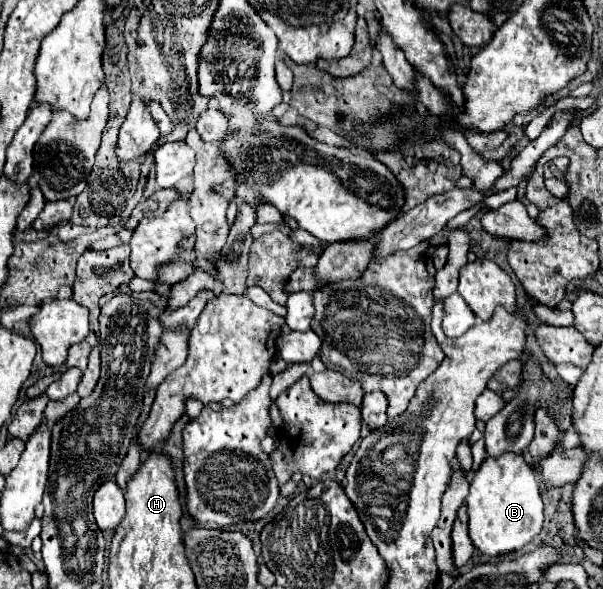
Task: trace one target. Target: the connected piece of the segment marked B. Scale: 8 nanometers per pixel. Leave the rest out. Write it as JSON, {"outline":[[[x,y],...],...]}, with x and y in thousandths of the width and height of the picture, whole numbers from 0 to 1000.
{"outline":[[[847,767],[814,781],[804,778],[784,805],[774,869],[778,910],[794,937],[828,944],[828,937],[854,937],[874,927],[900,893],[900,852],[881,788],[867,774],[847,774]]]}

